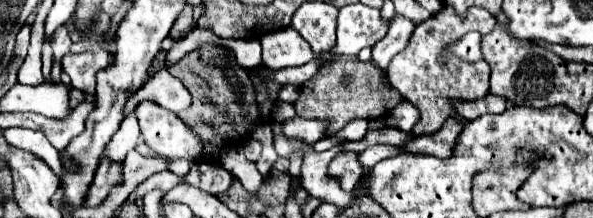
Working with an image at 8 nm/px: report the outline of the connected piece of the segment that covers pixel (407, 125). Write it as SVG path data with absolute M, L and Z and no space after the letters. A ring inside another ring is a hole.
M409 101L399 103L391 115L385 119L385 127L393 127L399 131L411 131L411 127L417 123L417 109L411 107Z

